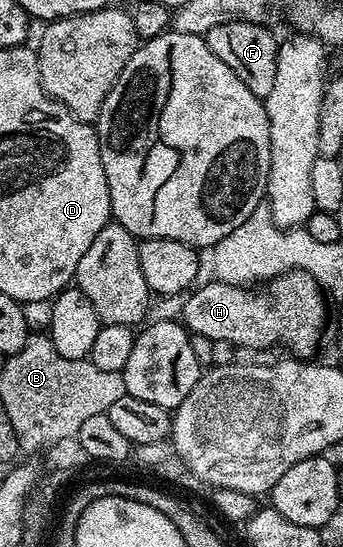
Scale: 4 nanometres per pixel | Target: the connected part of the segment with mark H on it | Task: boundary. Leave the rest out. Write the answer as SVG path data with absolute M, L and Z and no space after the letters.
M302 268L287 270L284 274L270 279L266 283L264 294L254 294L247 286L234 286L228 282L212 280L202 286L196 285L186 295L187 303L183 306L182 325L191 334L207 336L216 344L232 342L235 346L248 346L251 350L267 350L270 346L284 346L292 355L300 359L310 359L323 338L323 329L327 326L327 302L324 287L309 271Z

